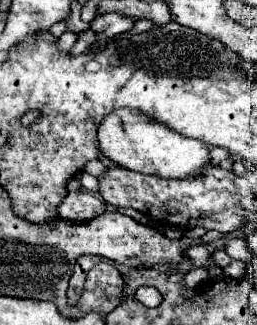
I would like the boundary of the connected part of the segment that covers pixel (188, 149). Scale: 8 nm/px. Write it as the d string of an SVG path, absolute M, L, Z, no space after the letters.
M117 109L115 113L109 113L105 121L99 123L97 139L101 145L99 149L107 159L125 169L147 175L185 179L189 175L197 175L201 167L211 163L209 149L203 141L183 137L181 133L167 129L167 125L159 125L159 121L151 121L151 117L143 117L143 113L131 109Z

